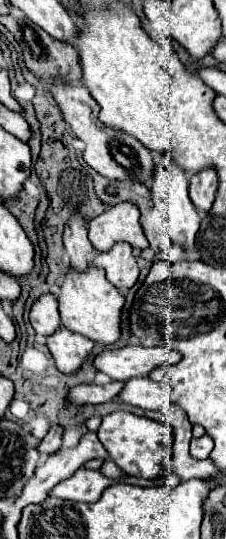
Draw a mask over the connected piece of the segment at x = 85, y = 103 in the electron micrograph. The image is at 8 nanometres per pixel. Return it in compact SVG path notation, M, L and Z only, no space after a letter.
M56 81L52 85L52 93L54 93L54 99L58 101L58 105L62 109L64 121L70 125L74 135L86 145L84 161L94 171L98 171L106 179L116 179L116 181L126 181L126 183L148 185L152 181L152 175L154 175L152 153L142 143L138 143L134 137L130 137L126 133L120 133L120 131L114 131L114 129L106 127L104 123L100 123L100 119L98 119L100 107L92 99L92 95L86 91L86 87L66 85L66 83Z

